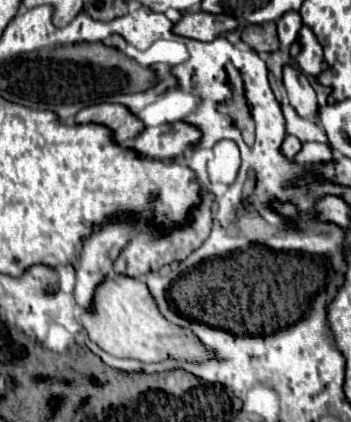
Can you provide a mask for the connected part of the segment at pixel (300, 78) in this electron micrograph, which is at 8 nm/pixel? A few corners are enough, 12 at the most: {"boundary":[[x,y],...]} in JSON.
{"boundary":[[283,65],[283,87],[301,117],[317,113],[317,95],[303,71]]}

